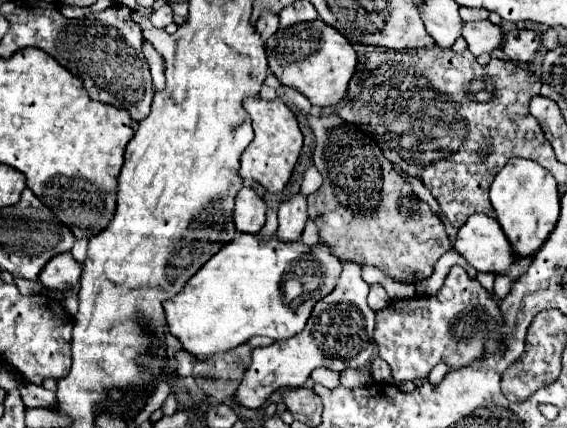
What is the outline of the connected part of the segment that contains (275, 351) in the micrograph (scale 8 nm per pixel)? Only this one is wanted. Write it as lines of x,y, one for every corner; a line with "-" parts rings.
345,259
343,273
335,289
313,307
313,313
299,337
253,349
251,365
245,371
239,391
235,393
235,401
239,405
257,409
263,407
271,393
281,387
303,387
315,367
327,367
331,371
365,367
375,353
373,331
377,325
377,313
369,307
367,295
369,285
361,277
361,267

